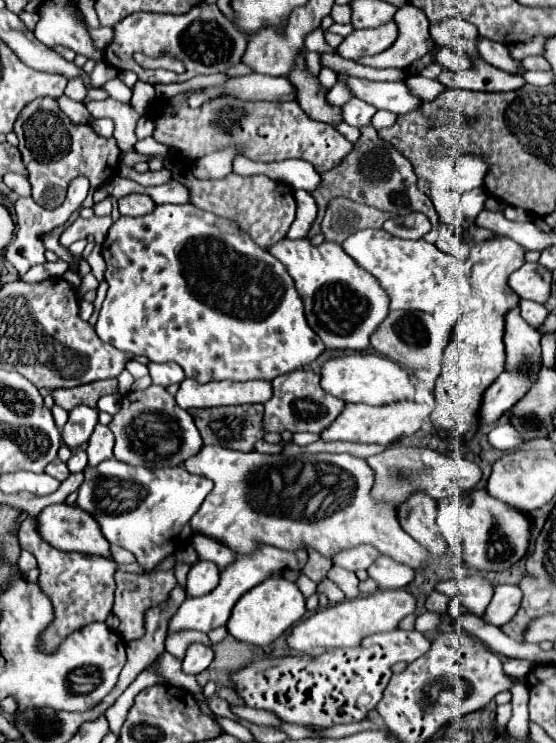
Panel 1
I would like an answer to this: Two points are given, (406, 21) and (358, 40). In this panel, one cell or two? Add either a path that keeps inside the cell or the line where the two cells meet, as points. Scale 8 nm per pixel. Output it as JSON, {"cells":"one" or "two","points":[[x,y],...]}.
{"cells":"two","points":[[356,60],[359,60],[361,57],[382,53],[395,43],[398,38],[398,26],[394,20]]}

